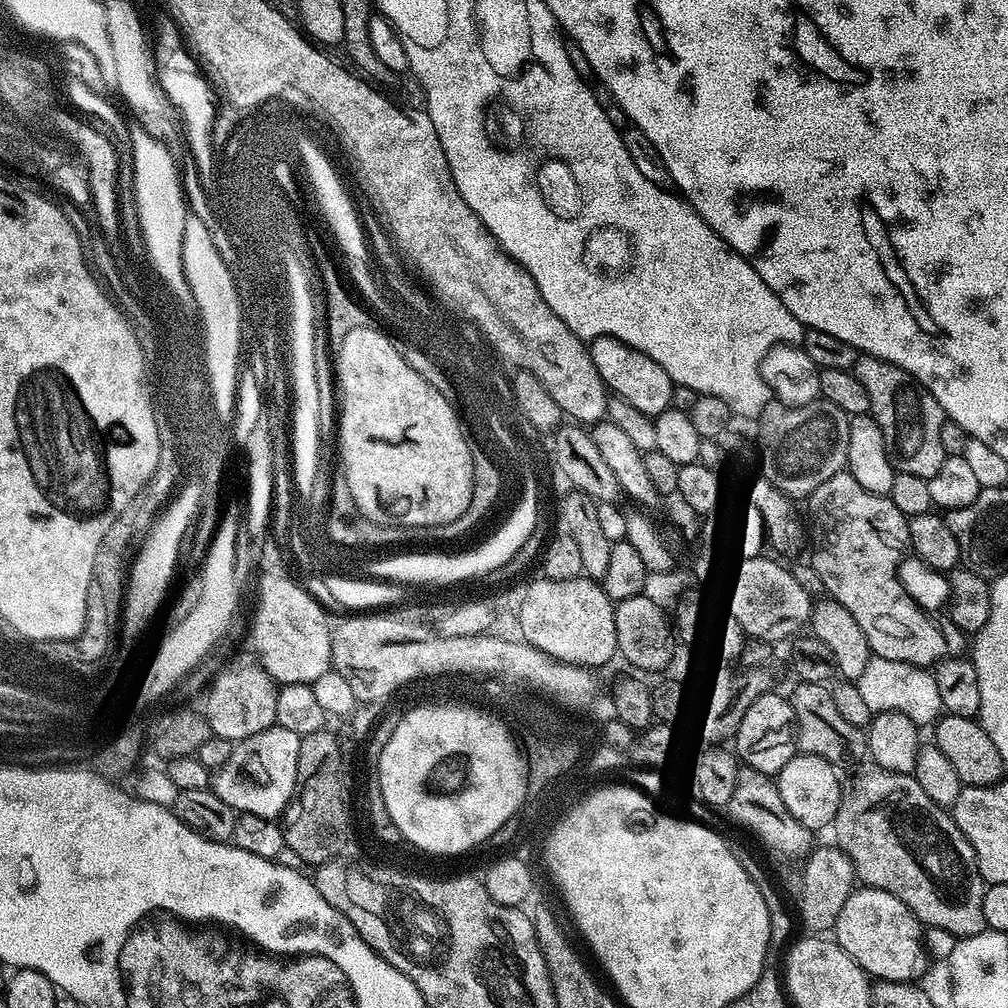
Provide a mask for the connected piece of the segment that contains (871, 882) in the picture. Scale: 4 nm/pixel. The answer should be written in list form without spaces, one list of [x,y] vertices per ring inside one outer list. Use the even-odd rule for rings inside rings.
[[[875,766],[863,768],[859,769],[861,772],[849,784],[847,781],[846,791],[843,793],[840,809],[834,821],[834,829],[836,828],[835,843],[850,858],[852,869],[856,872],[857,881],[869,888],[886,890],[886,894],[894,894],[894,898],[898,898],[898,902],[905,904],[916,915],[916,919],[920,921],[921,925],[928,928],[950,930],[950,934],[957,938],[976,935],[983,931],[985,927],[984,919],[982,918],[982,898],[984,897],[986,885],[982,874],[978,870],[978,862],[976,861],[974,850],[970,846],[968,839],[962,834],[962,830],[958,830],[958,826],[952,821],[951,811],[943,804],[935,804],[930,798],[930,794],[926,794],[926,790],[922,790],[922,786],[918,786],[915,775],[889,772],[887,768]]]

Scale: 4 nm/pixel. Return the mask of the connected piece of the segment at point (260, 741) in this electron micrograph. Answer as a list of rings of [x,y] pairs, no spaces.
[[[273,726],[239,741],[225,764],[215,769],[210,780],[211,791],[238,814],[258,814],[258,818],[276,820],[296,792],[300,738],[294,730]]]

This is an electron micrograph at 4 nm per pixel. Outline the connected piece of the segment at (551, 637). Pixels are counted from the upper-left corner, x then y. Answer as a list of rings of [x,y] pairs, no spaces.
[[[583,574],[569,580],[546,580],[537,578],[524,589],[522,606],[519,609],[522,624],[523,643],[545,651],[563,664],[576,664],[581,669],[600,670],[617,655],[615,640],[615,614],[613,601],[604,593],[603,587],[595,579]]]

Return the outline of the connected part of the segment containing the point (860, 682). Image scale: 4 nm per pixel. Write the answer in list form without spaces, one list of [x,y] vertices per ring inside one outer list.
[[[873,657],[866,670],[856,681],[859,693],[873,714],[878,712],[906,713],[917,726],[931,725],[939,719],[943,706],[937,682],[929,669],[914,667],[910,663]]]

